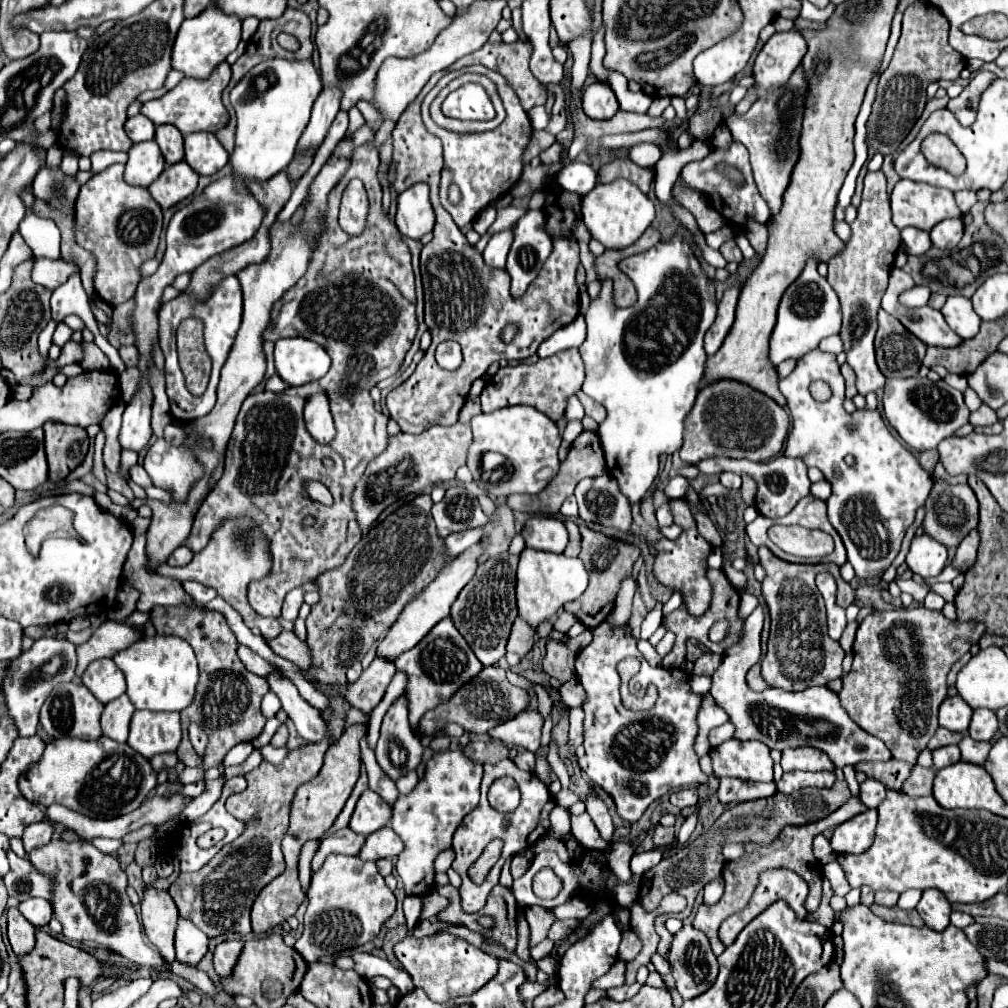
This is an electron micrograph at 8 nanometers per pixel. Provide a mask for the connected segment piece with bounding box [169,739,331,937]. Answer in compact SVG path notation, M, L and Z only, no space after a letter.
M325 739L301 745L289 751L281 765L261 763L245 775L249 783L247 789L239 795L233 795L233 801L227 803L227 809L237 819L251 821L251 815L259 815L259 821L249 823L247 831L239 839L223 845L223 849L201 871L181 873L177 881L171 883L169 895L173 897L179 915L189 917L209 937L217 937L229 931L241 935L251 933L249 911L255 897L269 881L273 881L279 873L285 871L281 841L287 833L289 805L293 803L293 795L303 783L311 781L319 773L329 745L331 743Z

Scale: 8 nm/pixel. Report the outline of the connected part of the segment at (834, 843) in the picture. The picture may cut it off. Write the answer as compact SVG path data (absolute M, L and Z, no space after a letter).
M867 809L865 813L859 813L857 817L847 819L839 827L835 827L831 835L831 847L839 853L849 855L861 855L865 853L875 837L875 825L877 825L877 811Z

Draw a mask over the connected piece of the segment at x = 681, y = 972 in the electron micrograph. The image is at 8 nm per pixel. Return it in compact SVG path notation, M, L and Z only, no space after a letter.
M685 923L683 929L673 935L673 943L671 943L667 959L673 967L673 979L675 979L677 991L683 999L693 999L693 997L705 993L717 979L719 965L717 965L717 957L711 951L709 939L701 931L697 931L691 923Z

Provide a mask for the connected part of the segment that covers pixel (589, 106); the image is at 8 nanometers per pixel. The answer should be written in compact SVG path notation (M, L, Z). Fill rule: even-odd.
M595 81L583 91L583 111L591 119L611 119L619 109L615 93L603 81Z

